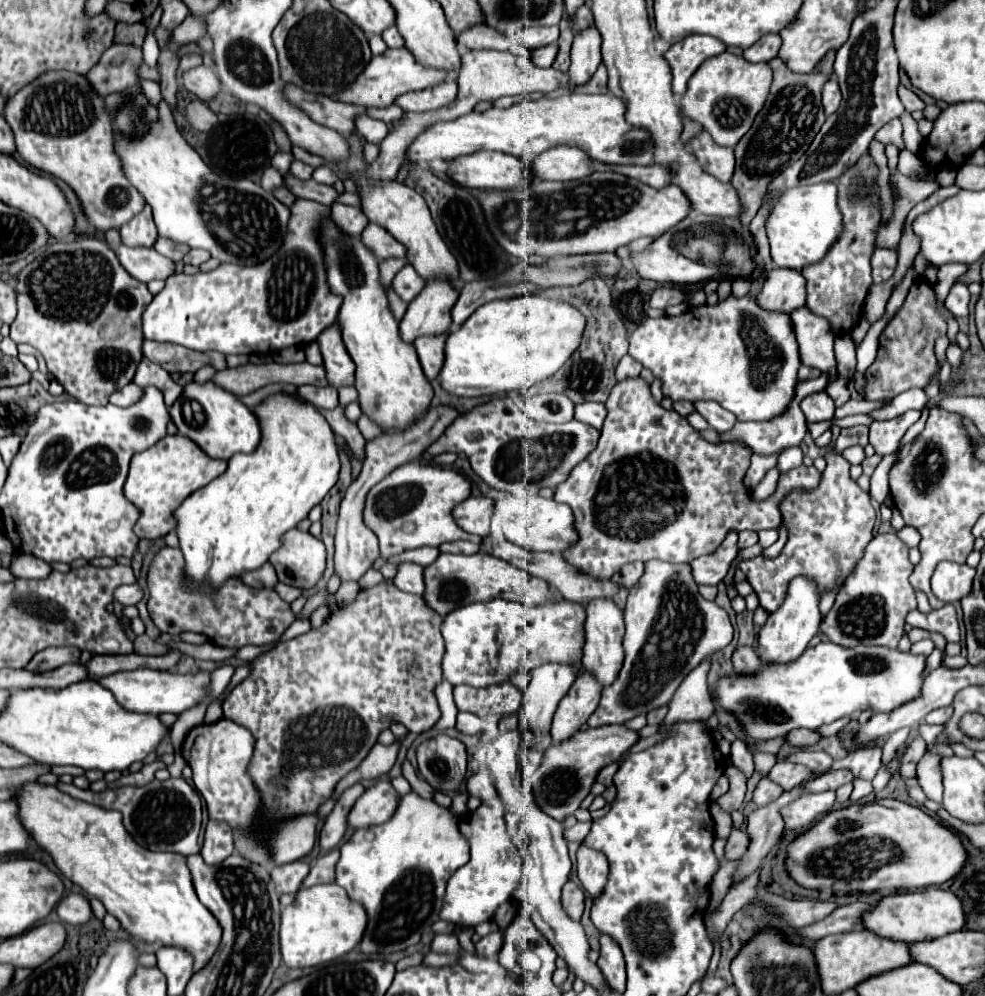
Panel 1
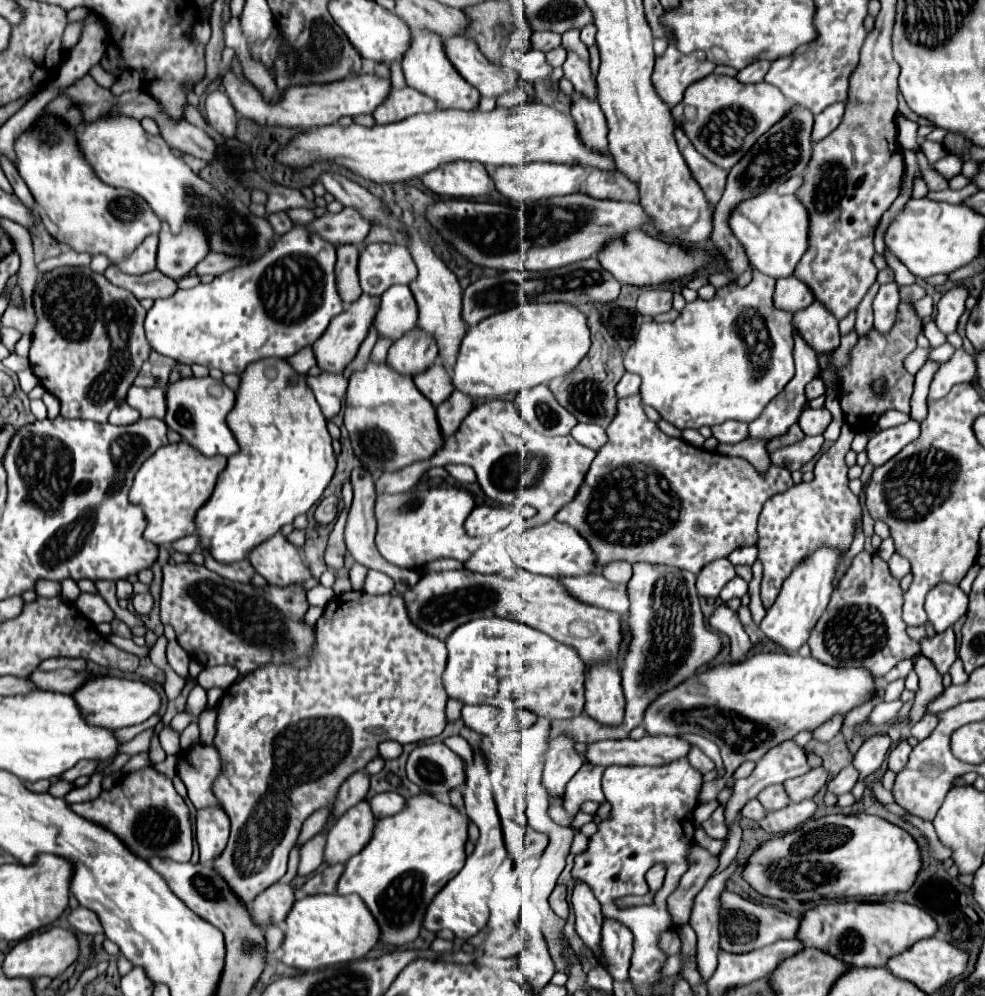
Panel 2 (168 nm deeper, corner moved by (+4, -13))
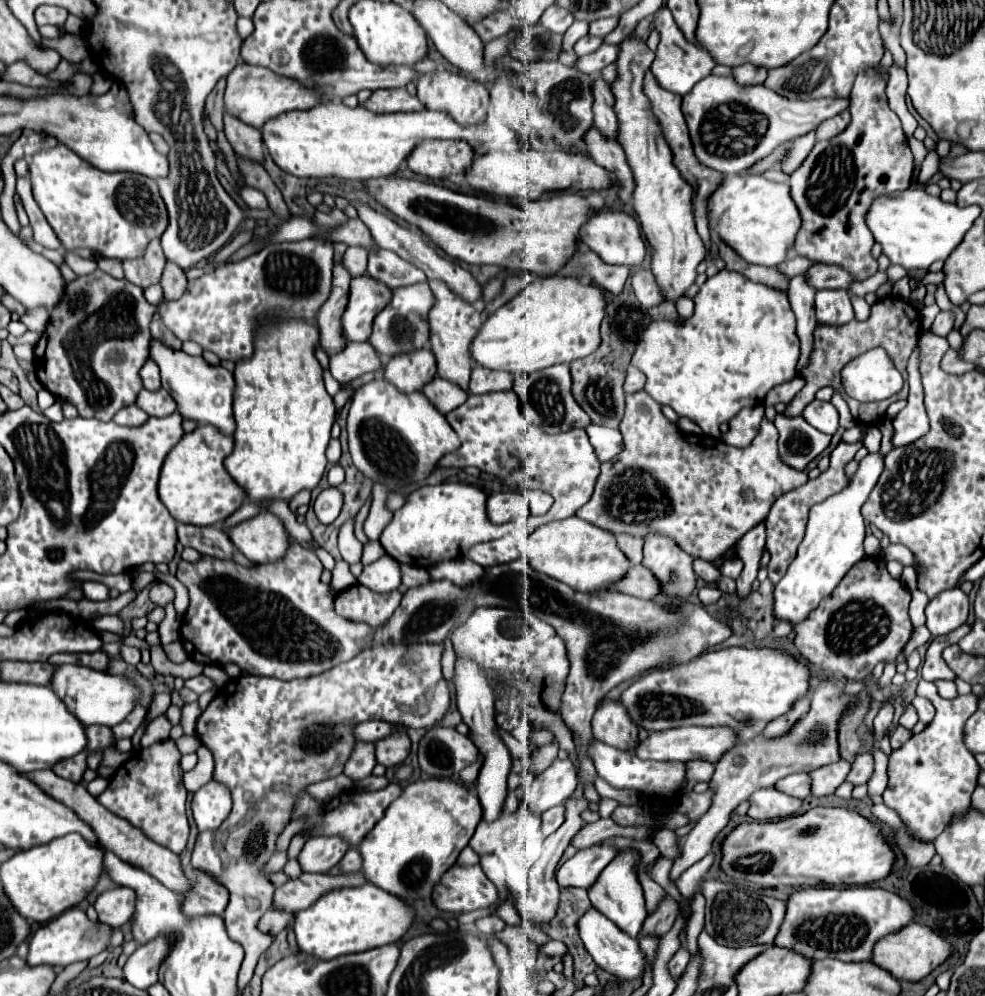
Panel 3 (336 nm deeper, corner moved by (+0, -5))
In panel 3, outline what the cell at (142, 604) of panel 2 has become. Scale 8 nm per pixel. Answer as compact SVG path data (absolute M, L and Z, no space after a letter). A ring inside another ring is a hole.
M154 582L150 586L150 594L148 596L150 596L150 600L154 604L166 606L166 602L172 602L174 600L174 590L168 584L164 584L164 582Z

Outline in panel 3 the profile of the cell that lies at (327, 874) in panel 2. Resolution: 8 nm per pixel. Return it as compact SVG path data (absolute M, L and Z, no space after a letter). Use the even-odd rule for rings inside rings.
M350 848L350 852L346 852L346 856L340 860L340 864L336 864L330 872L326 872L328 876L338 876L338 874L352 874L352 872L358 872L362 864L362 858L358 856L358 850L356 848Z

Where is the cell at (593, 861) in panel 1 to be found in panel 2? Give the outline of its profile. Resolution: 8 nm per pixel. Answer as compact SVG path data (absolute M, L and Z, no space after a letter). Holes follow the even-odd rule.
M576 882L574 892L572 892L572 908L576 914L576 932L582 938L584 946L592 950L592 954L602 960L602 950L600 950L600 930L602 930L602 910L600 904L594 896L594 892L584 884Z

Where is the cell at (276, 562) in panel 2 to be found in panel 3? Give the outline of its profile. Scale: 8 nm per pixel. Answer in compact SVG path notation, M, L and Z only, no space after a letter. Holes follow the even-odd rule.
M260 512L234 526L230 530L230 540L234 540L234 546L254 564L268 564L284 558L290 544L282 520L272 512Z

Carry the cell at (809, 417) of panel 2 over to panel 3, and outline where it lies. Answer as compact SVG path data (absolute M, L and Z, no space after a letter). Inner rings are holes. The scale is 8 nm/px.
M812 400L806 408L804 408L804 420L814 426L820 432L826 434L834 434L838 430L838 410L830 404L830 402L820 402L820 400Z

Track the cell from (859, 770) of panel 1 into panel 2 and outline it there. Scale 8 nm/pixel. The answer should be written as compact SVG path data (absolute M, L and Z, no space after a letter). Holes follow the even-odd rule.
M878 734L878 736L870 736L860 750L854 756L854 766L860 772L860 778L870 776L874 770L880 768L880 764L886 760L886 752L890 748L890 738L886 734Z

